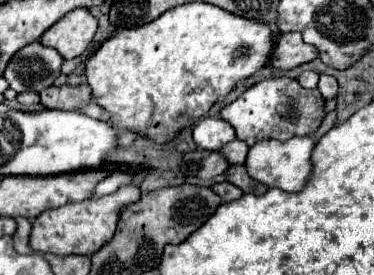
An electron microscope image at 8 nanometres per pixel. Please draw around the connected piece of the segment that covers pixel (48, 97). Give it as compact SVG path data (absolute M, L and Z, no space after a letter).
M50 85L48 89L40 91L40 103L46 109L62 109L62 111L78 111L80 107L88 105L92 101L92 89L82 85Z

